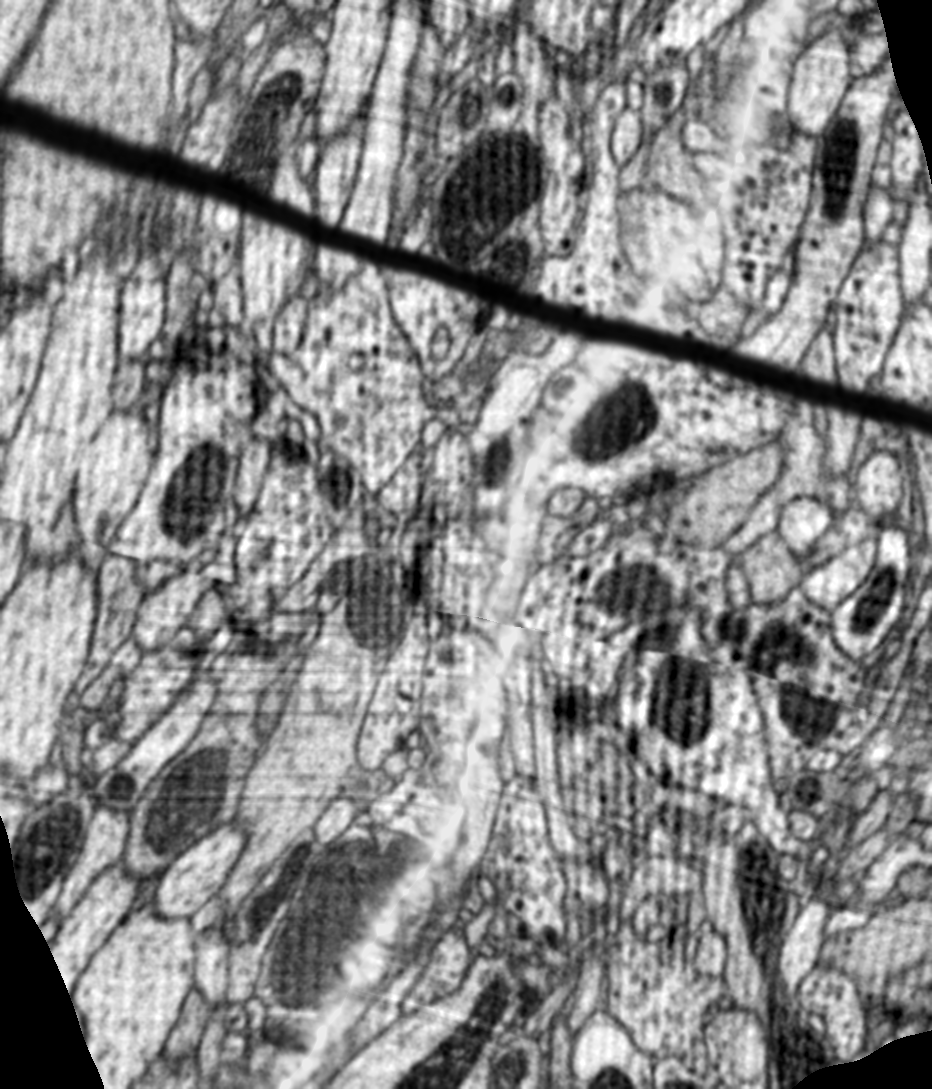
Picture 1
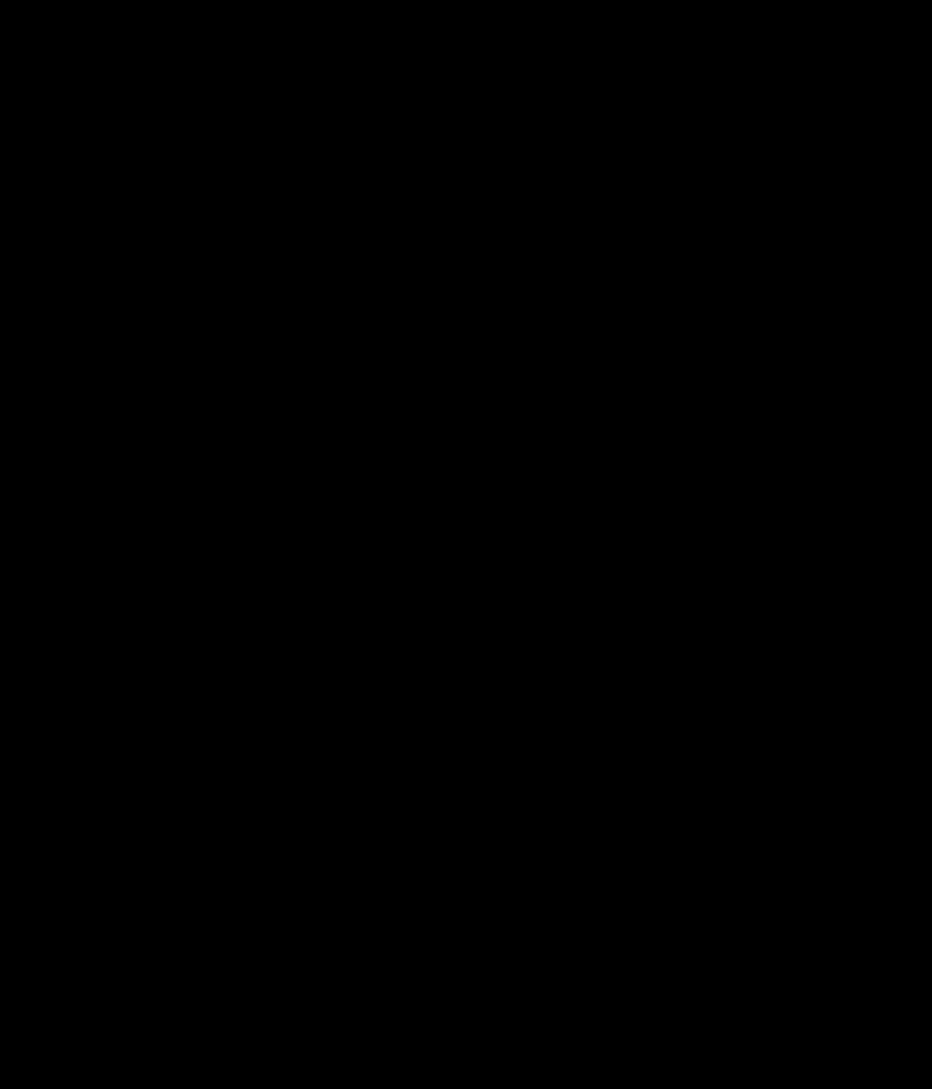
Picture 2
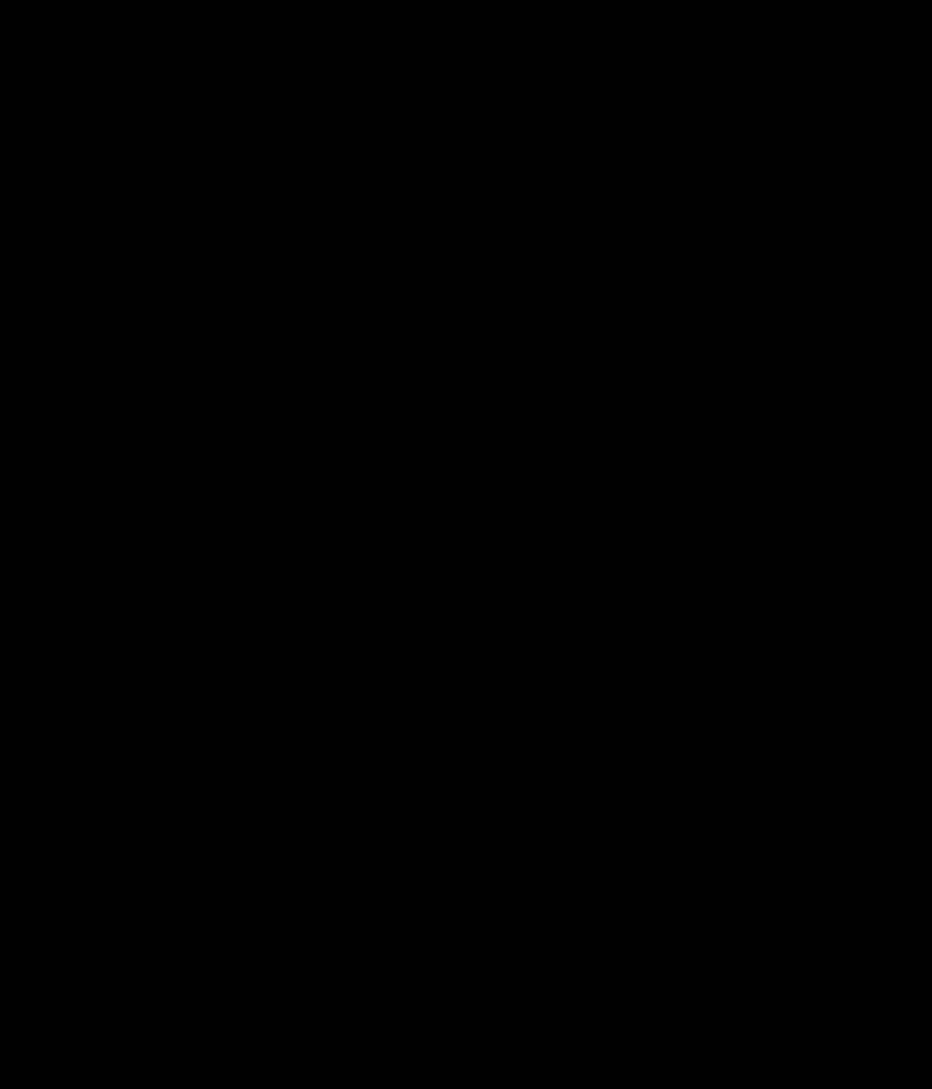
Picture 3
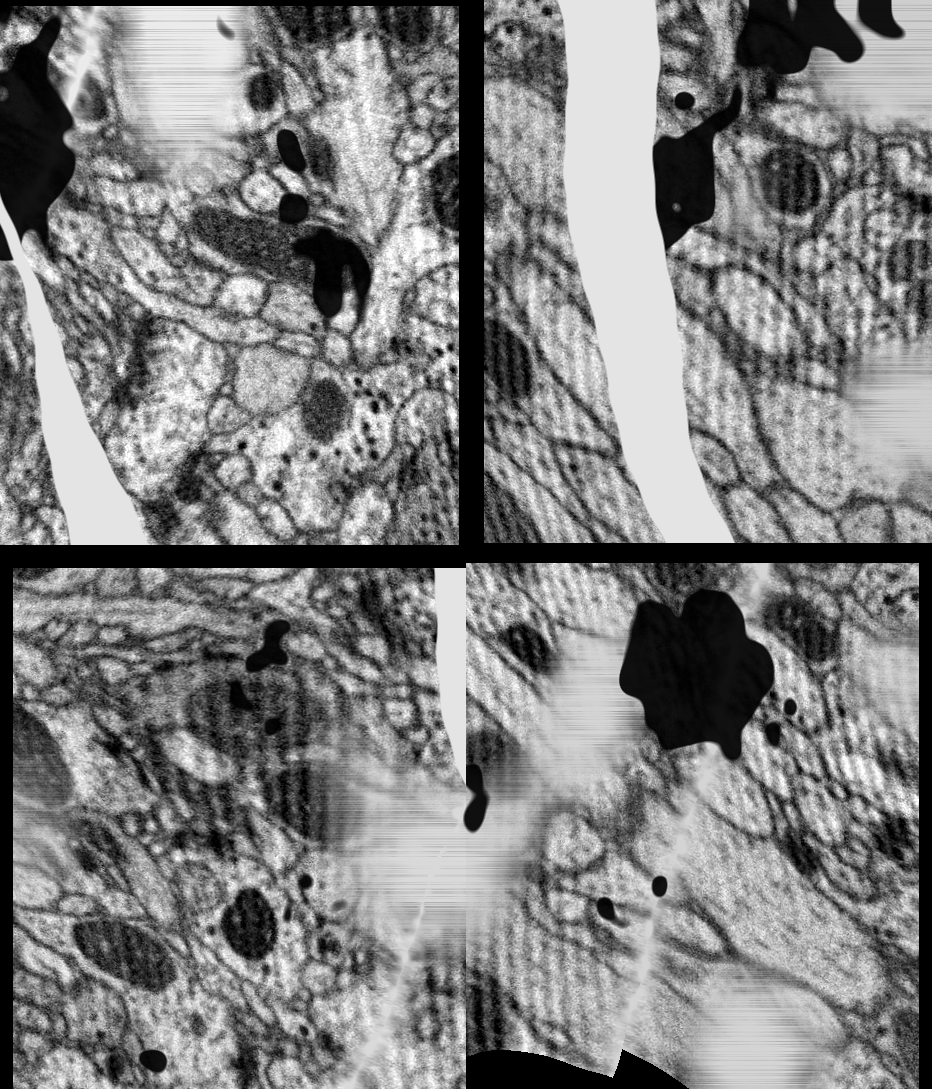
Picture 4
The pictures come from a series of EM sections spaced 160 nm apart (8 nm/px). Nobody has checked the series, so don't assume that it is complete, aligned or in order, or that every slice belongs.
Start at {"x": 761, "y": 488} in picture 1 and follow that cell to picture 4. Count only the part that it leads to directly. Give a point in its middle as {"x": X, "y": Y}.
{"x": 267, "y": 381}

